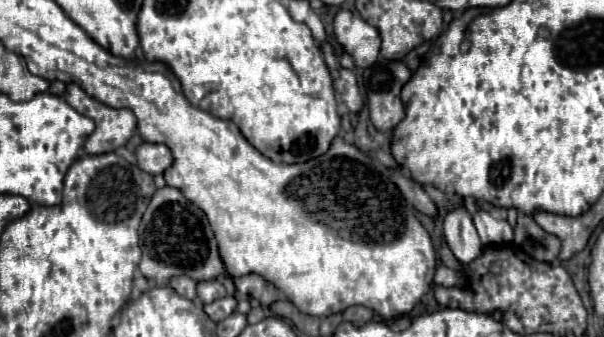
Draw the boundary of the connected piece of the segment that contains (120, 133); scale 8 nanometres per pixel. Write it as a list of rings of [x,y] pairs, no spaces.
[[[69,84],[65,90],[65,100],[79,112],[95,120],[95,132],[85,142],[87,154],[113,152],[129,142],[135,132],[135,114],[129,108],[115,110],[99,100],[87,96],[77,84]]]

